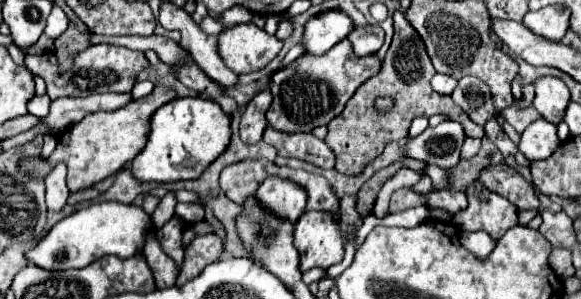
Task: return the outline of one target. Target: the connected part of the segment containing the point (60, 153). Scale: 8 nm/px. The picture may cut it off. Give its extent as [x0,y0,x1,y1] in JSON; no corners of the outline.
[20,85,177,191]

